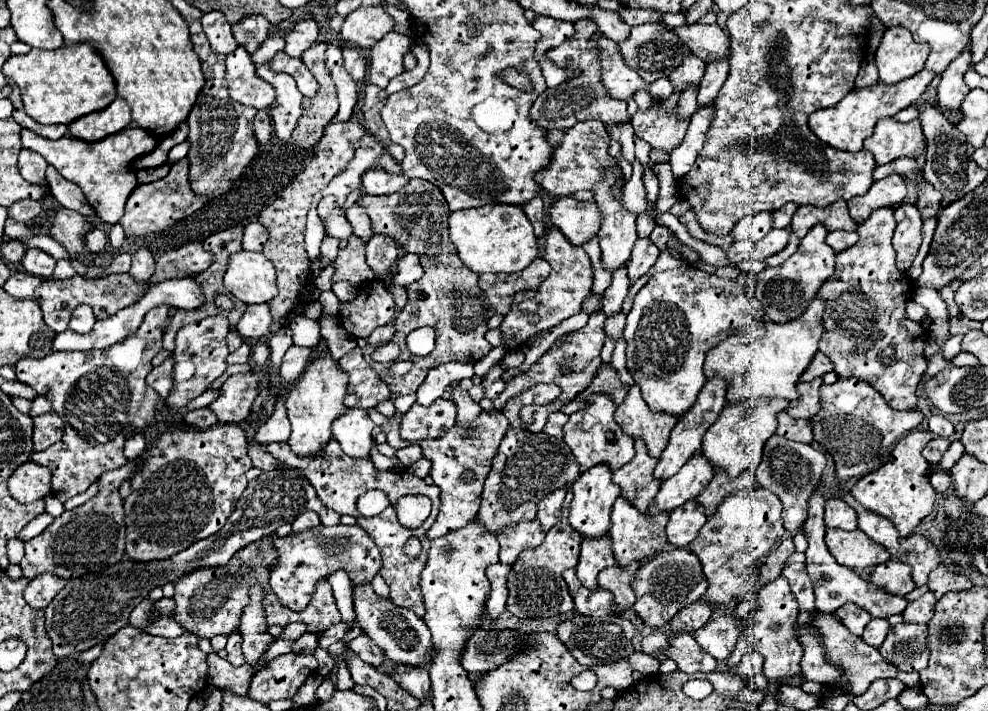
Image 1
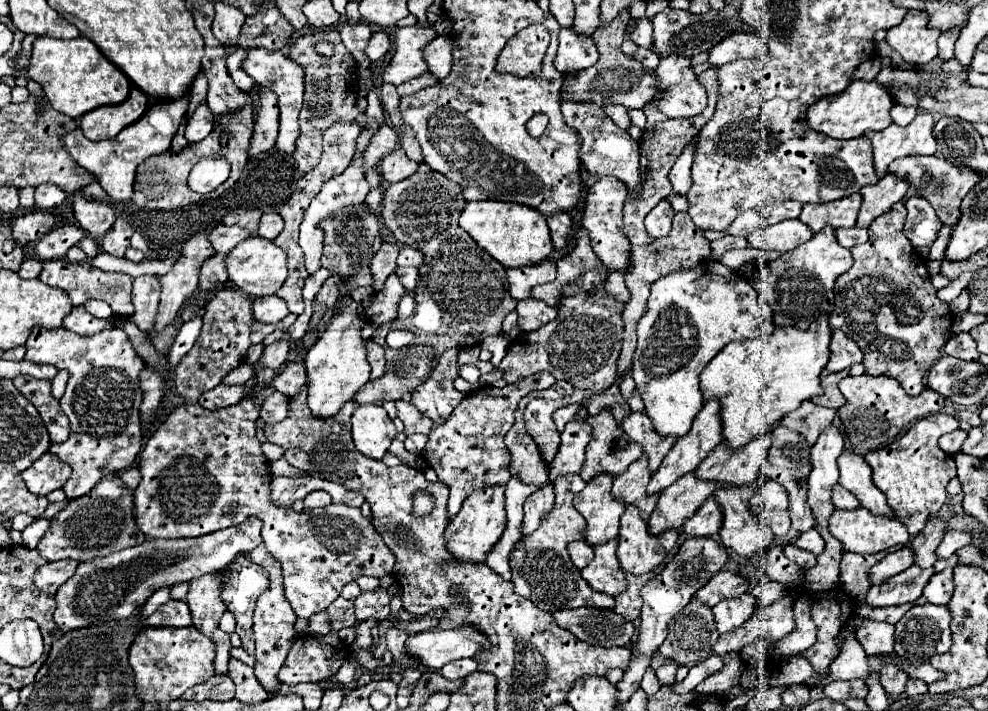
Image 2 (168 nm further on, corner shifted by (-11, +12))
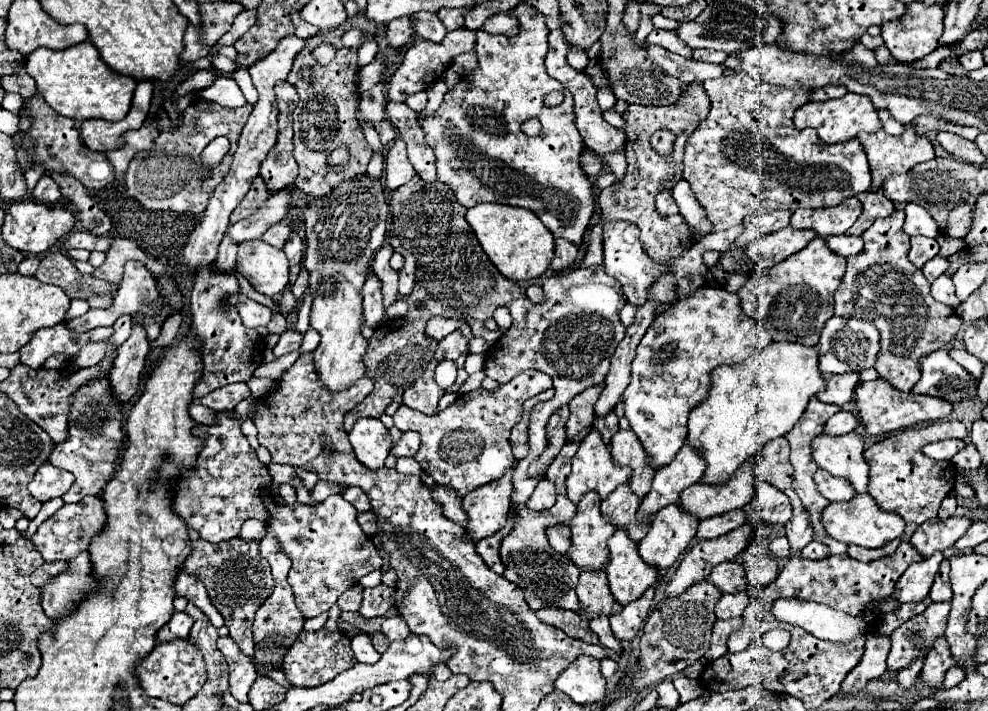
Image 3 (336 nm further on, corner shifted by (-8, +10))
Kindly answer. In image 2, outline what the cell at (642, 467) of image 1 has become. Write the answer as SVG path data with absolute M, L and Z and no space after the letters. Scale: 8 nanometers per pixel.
M643 456L637 462L633 462L627 468L627 472L617 476L613 482L613 488L611 488L613 498L621 500L623 504L633 504L639 508L643 522L649 520L649 516L657 504L657 496L645 494L649 478L651 478L651 474L647 468L647 456Z

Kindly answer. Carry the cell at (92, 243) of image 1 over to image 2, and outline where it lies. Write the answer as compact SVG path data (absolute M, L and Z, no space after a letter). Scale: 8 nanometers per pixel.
M71 194L73 214L83 230L93 236L103 236L115 222L115 212L109 202L99 202L93 198L85 198L81 194Z

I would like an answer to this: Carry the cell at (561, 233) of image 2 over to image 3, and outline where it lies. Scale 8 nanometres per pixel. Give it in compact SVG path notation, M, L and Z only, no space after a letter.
M556 238L556 254L554 254L554 260L552 260L552 270L568 268L576 260L576 254L578 254L576 244L570 244L564 238Z

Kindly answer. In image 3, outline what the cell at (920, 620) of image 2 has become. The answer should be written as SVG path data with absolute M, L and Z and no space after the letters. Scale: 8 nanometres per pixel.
M930 604L922 614L900 624L890 636L892 648L888 654L888 670L900 670L910 662L924 658L932 644L944 636L950 604Z

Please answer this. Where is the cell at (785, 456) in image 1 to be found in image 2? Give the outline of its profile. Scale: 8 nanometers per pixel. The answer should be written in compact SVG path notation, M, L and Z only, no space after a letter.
M777 426L771 430L771 448L767 452L767 460L763 464L763 472L779 482L787 494L789 494L789 512L791 512L791 528L797 530L799 534L801 532L807 532L815 526L815 516L811 512L811 508L807 506L807 476L811 472L811 462L809 462L809 454L811 454L811 448L807 446L807 442L803 440L803 436L787 430L785 426Z

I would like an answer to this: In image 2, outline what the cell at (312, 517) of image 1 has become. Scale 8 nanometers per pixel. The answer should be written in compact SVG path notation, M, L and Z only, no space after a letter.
M315 490L307 494L305 498L305 508L319 508L319 506L329 506L329 504L331 504L331 496L323 490Z

